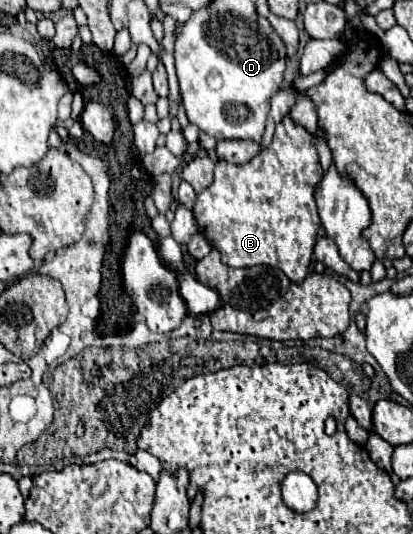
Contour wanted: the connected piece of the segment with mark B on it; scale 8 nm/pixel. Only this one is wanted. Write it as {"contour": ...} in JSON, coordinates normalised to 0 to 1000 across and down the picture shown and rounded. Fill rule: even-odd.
{"contour":[[[695,215],[671,234],[661,268],[627,283],[617,298],[593,309],[530,301],[521,339],[477,365],[467,388],[482,436],[530,466],[545,496],[676,500],[709,530],[729,534],[743,519],[768,429],[777,421],[758,369],[777,324],[758,253]],[[651,324],[656,331],[646,331]]]}

